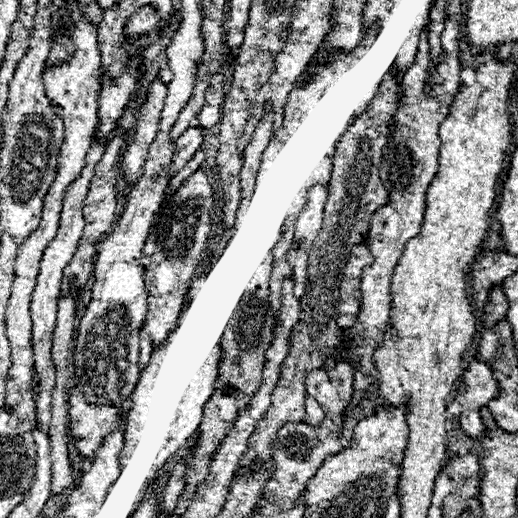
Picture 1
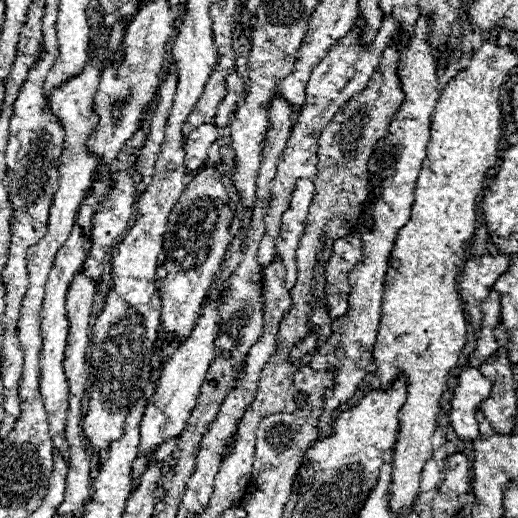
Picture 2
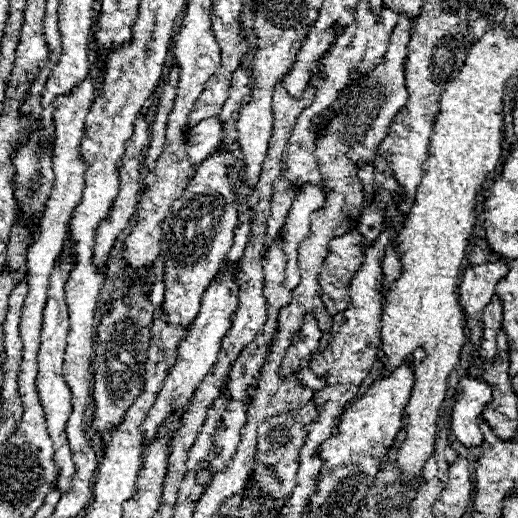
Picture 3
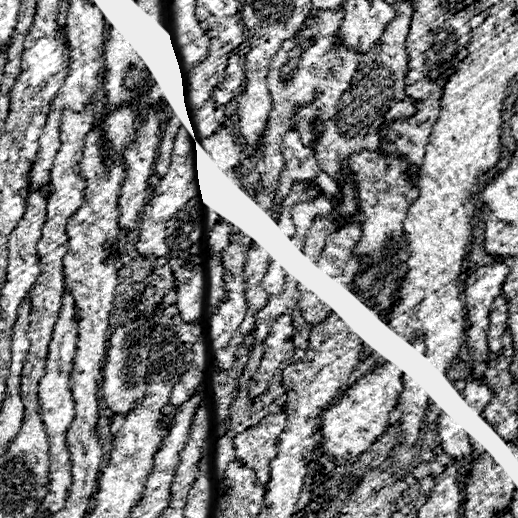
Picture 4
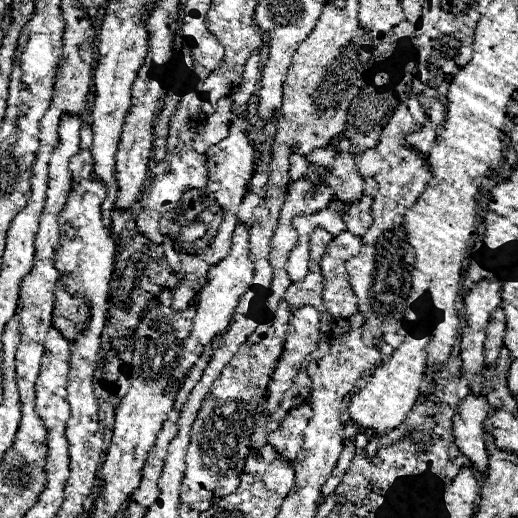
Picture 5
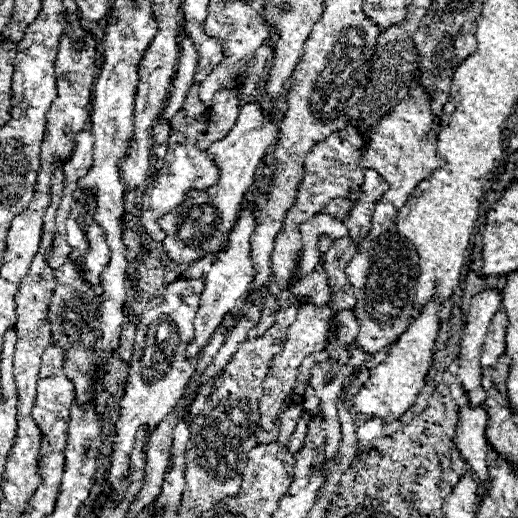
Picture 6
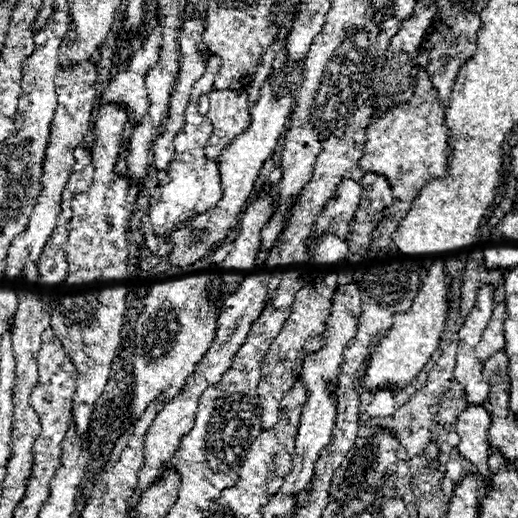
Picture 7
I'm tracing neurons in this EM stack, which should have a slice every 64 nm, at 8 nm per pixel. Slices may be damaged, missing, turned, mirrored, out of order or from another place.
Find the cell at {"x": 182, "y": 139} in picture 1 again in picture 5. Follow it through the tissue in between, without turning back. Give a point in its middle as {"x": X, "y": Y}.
{"x": 216, "y": 128}

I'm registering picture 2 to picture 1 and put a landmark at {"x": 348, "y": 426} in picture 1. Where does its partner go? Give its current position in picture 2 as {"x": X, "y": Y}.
{"x": 331, "y": 416}

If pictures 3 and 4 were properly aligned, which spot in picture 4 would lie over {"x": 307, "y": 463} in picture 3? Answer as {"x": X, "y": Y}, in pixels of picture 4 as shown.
{"x": 282, "y": 470}

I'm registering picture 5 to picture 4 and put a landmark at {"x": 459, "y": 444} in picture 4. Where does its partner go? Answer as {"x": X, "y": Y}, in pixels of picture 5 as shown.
{"x": 472, "y": 438}

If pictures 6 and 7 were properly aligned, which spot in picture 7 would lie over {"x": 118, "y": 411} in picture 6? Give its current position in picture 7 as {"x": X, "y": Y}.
{"x": 118, "y": 397}

